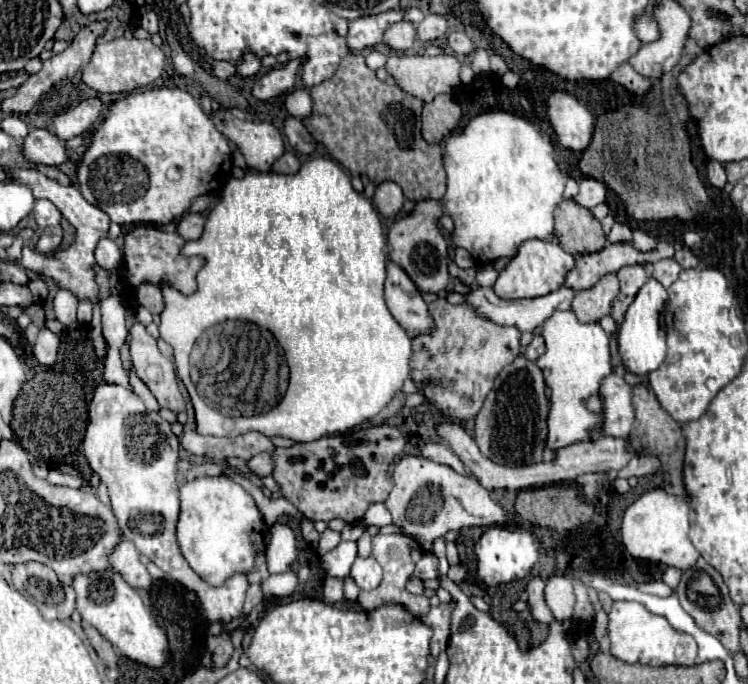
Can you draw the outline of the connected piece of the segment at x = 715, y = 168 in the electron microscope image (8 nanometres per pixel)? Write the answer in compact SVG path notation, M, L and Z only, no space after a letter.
M712 160L712 162L708 164L706 178L708 178L708 182L710 182L712 186L716 186L716 188L724 188L724 184L726 184L726 170L724 170L724 164Z

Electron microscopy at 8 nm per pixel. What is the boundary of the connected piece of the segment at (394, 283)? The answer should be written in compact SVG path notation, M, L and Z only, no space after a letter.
M390 260L386 262L384 298L390 314L408 332L410 338L430 334L434 330L434 320L418 286L400 266Z

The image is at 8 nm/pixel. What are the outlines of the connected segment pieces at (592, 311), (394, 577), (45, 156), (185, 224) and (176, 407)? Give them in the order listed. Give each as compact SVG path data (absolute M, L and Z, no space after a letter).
M616 274L604 276L598 284L588 290L580 290L572 302L572 310L580 322L598 322L602 316L610 314L612 300L618 296Z
M376 534L372 540L372 556L376 558L376 562L382 566L384 570L384 578L380 582L378 588L370 590L370 592L360 592L358 596L358 604L364 610L374 610L376 606L384 604L384 602L398 602L410 608L410 612L414 612L416 616L420 614L428 614L430 610L430 598L426 596L414 596L410 592L406 592L406 582L410 580L412 572L414 572L414 562L412 562L412 546L416 546L416 542L404 534Z
M44 128L30 130L30 134L22 142L22 152L32 164L48 164L48 166L60 166L70 156L66 142Z
M188 214L178 222L178 234L186 240L198 240L204 232L206 218L202 214Z
M138 322L130 330L130 356L138 378L150 388L162 408L172 412L184 410L184 398L178 388L174 364L160 354L156 340Z

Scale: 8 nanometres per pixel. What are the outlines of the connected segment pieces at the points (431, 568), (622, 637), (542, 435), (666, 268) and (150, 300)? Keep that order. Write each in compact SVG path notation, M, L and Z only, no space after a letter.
M430 550L430 552L424 552L420 562L416 564L416 572L414 576L426 580L426 578L436 578L438 576L438 558L436 554Z
M614 602L608 624L608 636L610 636L610 652L628 664L650 664L650 666L694 666L696 664L696 640L690 634L684 634L680 630L672 630L668 626L666 618L660 618L660 614L652 614L646 610L640 602Z
M518 356L508 368L504 368L496 380L494 390L486 396L482 410L476 416L476 444L480 452L504 466L526 466L544 460L546 434L548 434L548 396L542 370Z
M664 258L664 260L660 260L660 262L656 262L656 264L652 266L652 276L654 276L662 286L670 286L670 284L678 278L680 270L682 270L682 266L680 266L674 258Z
M142 284L138 290L136 290L136 300L140 306L144 306L150 314L160 314L164 310L164 298L162 298L162 292L152 286L152 284Z

